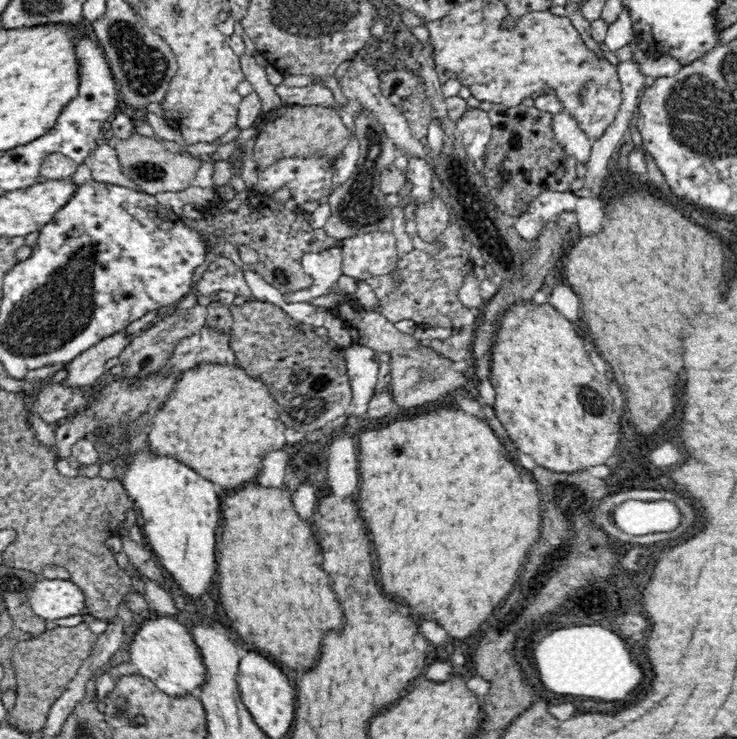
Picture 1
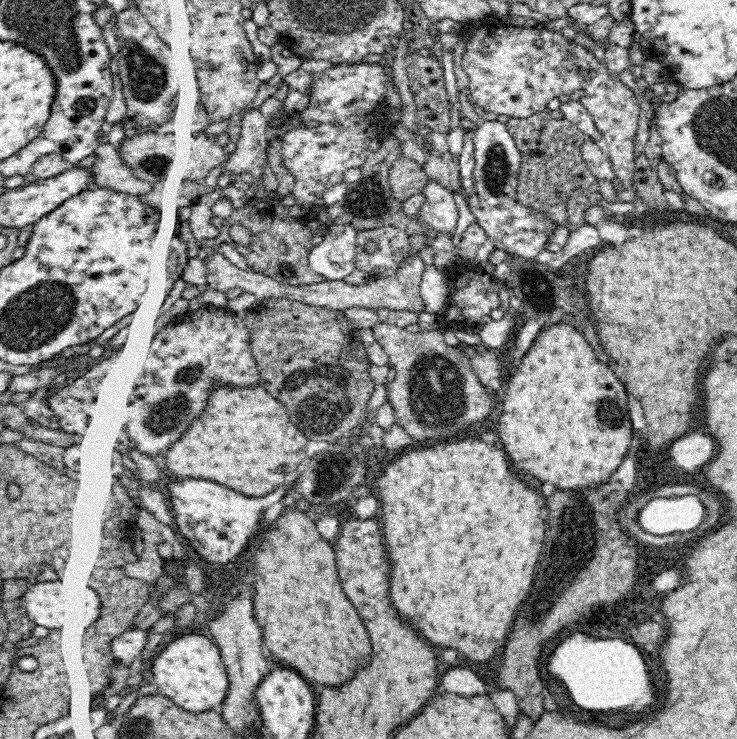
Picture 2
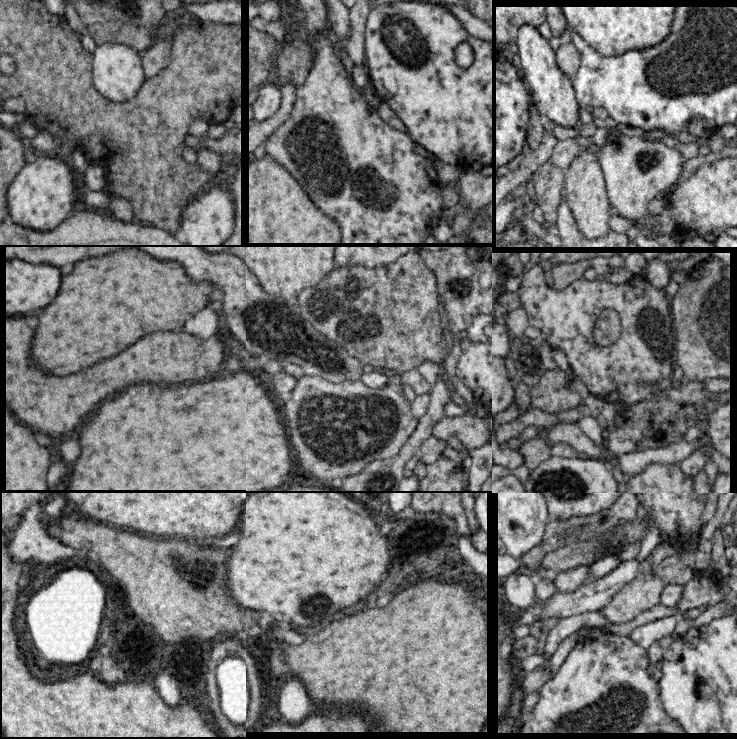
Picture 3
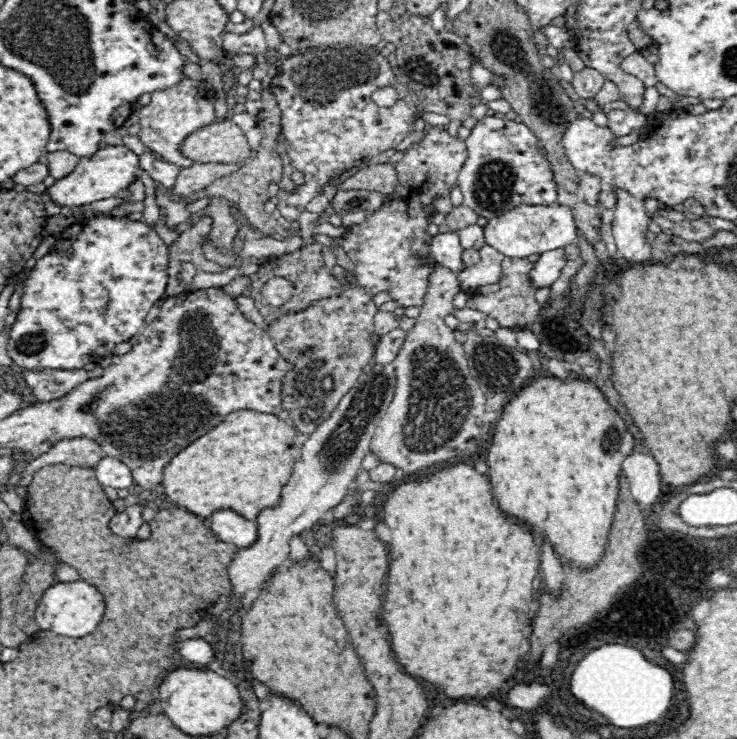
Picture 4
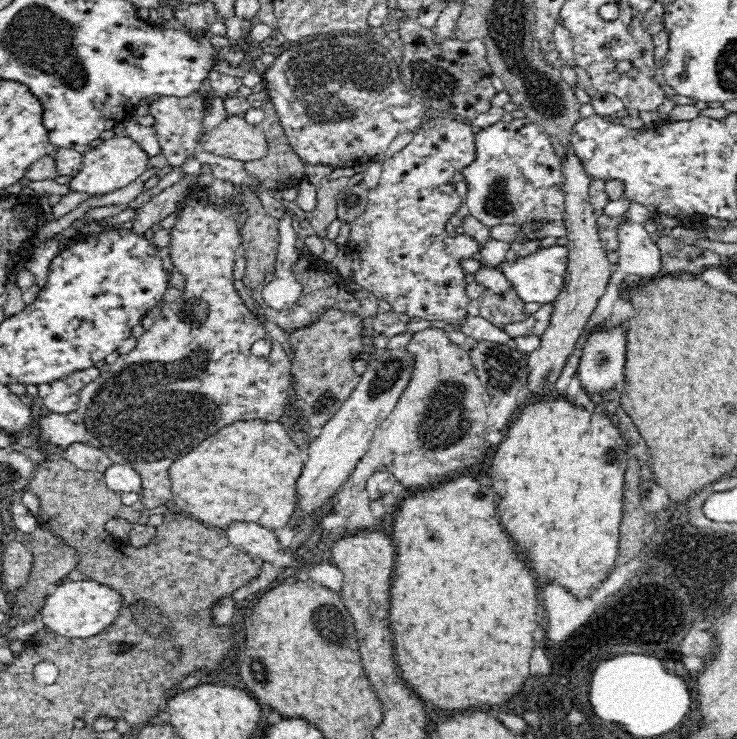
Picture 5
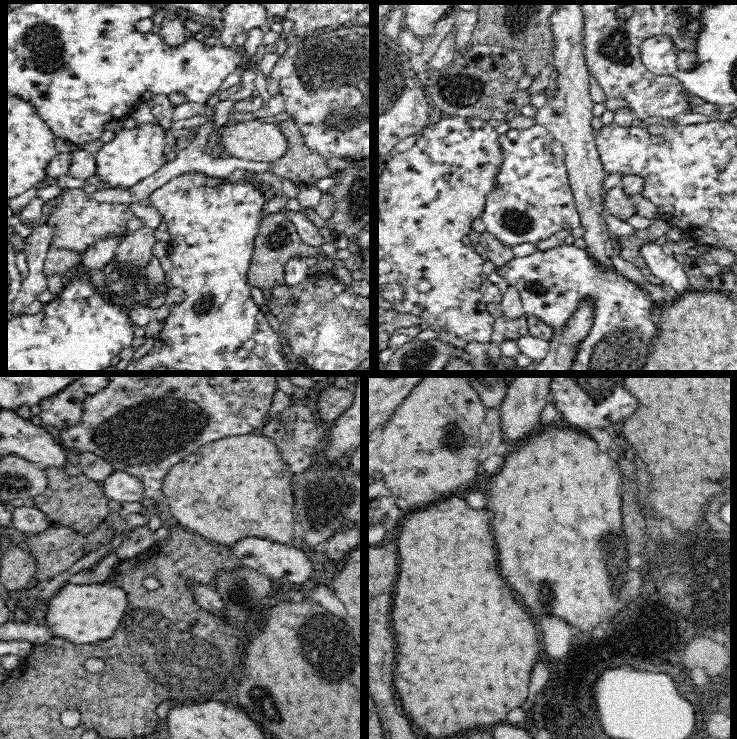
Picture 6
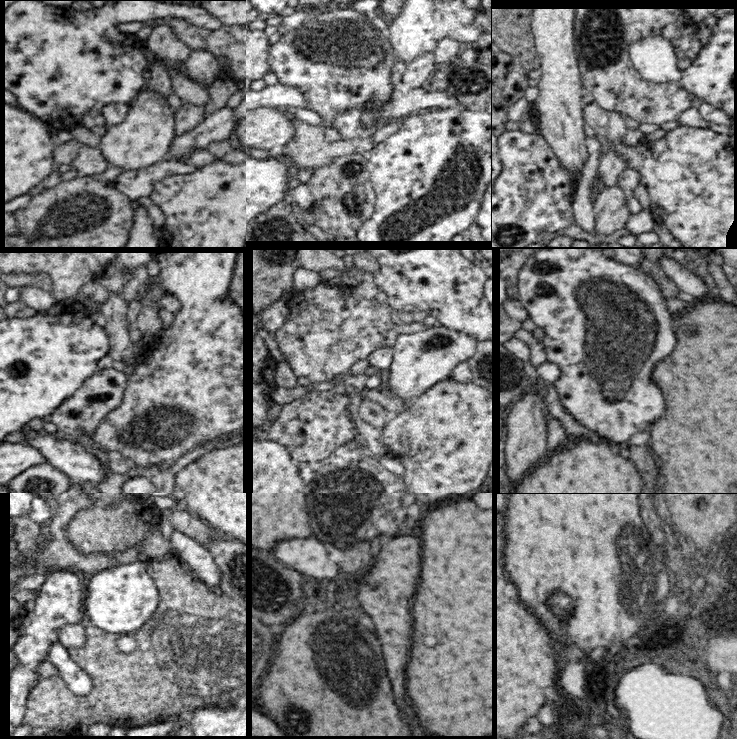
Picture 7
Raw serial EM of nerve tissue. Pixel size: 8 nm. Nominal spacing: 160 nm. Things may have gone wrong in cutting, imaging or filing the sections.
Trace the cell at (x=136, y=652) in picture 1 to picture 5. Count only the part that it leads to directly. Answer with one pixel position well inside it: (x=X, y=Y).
(x=210, y=717)

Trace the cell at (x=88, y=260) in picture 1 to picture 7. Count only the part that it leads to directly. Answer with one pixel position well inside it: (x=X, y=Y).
(x=20, y=370)

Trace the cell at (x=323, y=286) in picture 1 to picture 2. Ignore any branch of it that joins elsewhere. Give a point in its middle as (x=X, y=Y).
(x=335, y=257)

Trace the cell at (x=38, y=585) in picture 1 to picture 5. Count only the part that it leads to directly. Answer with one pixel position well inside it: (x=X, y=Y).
(x=74, y=609)

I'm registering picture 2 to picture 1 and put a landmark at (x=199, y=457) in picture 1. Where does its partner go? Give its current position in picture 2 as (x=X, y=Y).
(x=216, y=458)

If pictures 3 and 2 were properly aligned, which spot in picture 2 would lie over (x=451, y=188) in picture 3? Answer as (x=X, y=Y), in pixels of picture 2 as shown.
(x=197, y=286)

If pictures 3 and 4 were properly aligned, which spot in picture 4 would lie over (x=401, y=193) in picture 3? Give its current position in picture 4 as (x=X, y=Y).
(x=196, y=335)

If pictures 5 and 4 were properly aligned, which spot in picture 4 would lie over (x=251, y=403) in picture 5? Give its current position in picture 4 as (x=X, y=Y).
(x=251, y=403)

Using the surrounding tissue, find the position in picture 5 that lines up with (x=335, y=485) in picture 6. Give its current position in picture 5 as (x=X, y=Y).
(x=344, y=478)

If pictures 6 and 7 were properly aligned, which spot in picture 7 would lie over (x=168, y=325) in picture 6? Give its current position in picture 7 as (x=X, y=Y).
(x=158, y=328)

